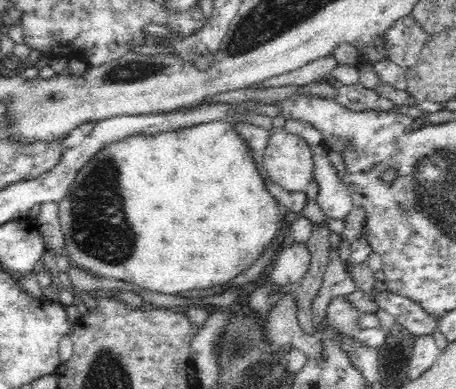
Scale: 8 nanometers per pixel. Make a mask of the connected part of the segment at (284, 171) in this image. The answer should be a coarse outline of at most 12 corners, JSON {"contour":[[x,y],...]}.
{"contour":[[274,129],[262,166],[283,190],[304,192],[313,180],[310,147]]}

